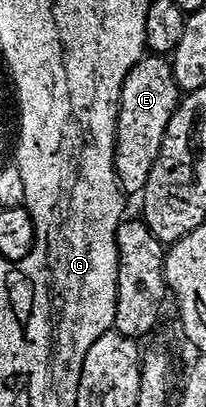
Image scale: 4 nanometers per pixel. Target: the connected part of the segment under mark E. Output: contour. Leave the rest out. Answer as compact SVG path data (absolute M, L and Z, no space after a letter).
M149 53L130 68L122 84L116 121L116 179L125 195L139 195L143 191L146 176L154 168L154 156L158 156L162 144L162 132L166 132L166 124L170 124L170 116L181 97L182 91L176 85L172 63L167 57Z

